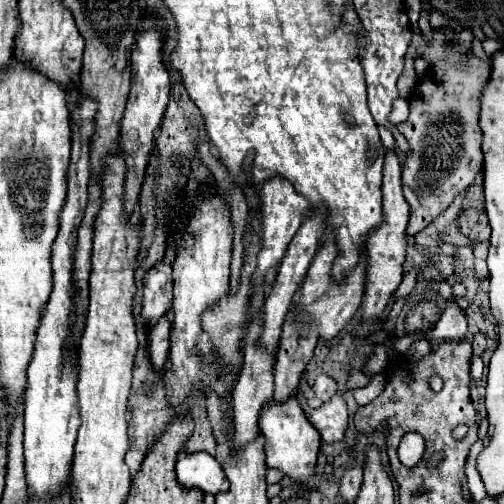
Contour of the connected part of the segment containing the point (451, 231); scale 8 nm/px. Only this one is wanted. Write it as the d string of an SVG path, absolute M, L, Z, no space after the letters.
M452 221L446 229L444 229L444 233L440 235L440 239L442 239L442 243L454 243L454 245L460 245L460 247L476 247L480 241L472 241L472 239L468 239L466 235L462 235L460 231L458 231L458 227L456 227L456 221Z

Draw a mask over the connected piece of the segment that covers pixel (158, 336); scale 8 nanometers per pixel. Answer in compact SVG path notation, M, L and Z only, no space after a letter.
M172 325L150 327L150 359L158 371L164 367L164 361L168 359L170 329L172 329Z

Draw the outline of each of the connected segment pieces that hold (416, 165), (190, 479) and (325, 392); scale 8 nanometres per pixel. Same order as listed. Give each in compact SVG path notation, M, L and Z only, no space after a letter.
M468 53L468 61L462 65L448 65L438 63L428 67L424 79L418 79L408 103L410 103L410 115L404 123L398 125L398 131L408 139L410 153L406 157L406 163L402 167L402 187L404 197L412 205L410 211L410 223L406 229L406 235L416 235L422 231L428 223L432 223L442 211L448 209L448 205L454 201L456 195L460 195L464 189L468 189L478 171L482 169L484 155L480 151L482 143L482 129L478 125L478 113L480 113L480 93L482 85L490 77L490 63L474 57L474 53Z
M206 451L186 453L176 463L176 475L182 487L198 487L204 493L228 491L230 483L222 471L222 465Z
M320 375L314 383L314 391L316 391L316 397L322 399L322 401L330 401L330 397L338 391L338 383L328 377L328 375Z

